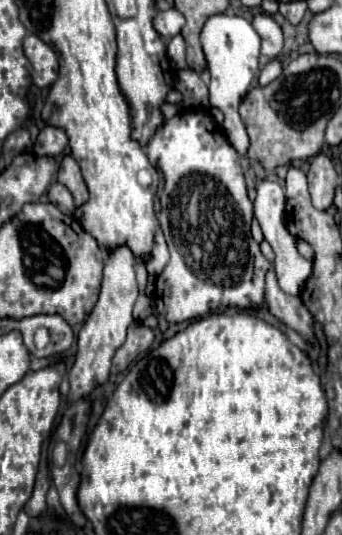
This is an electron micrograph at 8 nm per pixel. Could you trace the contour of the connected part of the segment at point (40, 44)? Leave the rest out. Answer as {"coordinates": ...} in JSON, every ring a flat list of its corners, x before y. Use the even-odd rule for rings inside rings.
{"coordinates":[[27,34,23,40,23,48,25,54,33,66,33,84,37,88,45,88,51,86,57,78,57,70,59,70,59,62,57,62,57,54,53,52,51,46,47,46,39,36,35,34]]}

